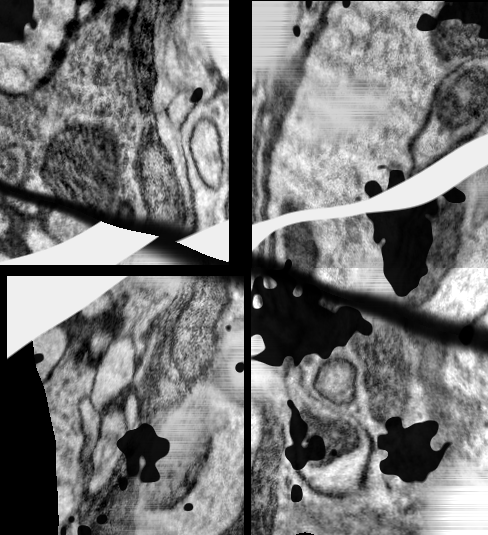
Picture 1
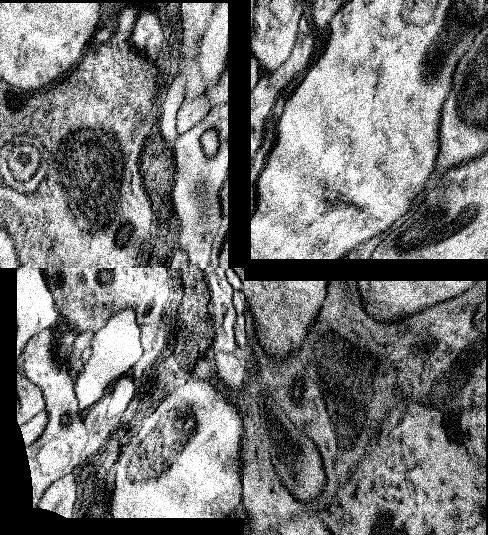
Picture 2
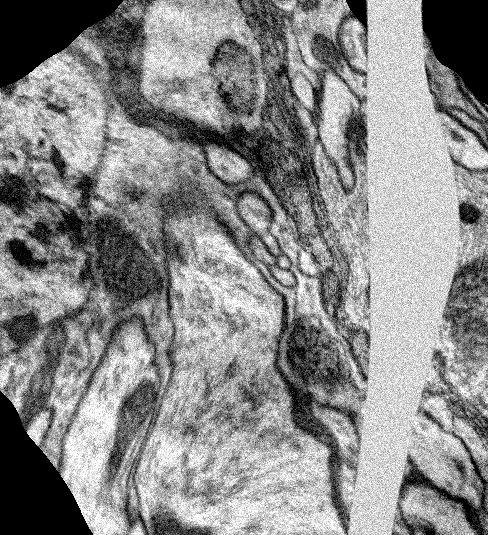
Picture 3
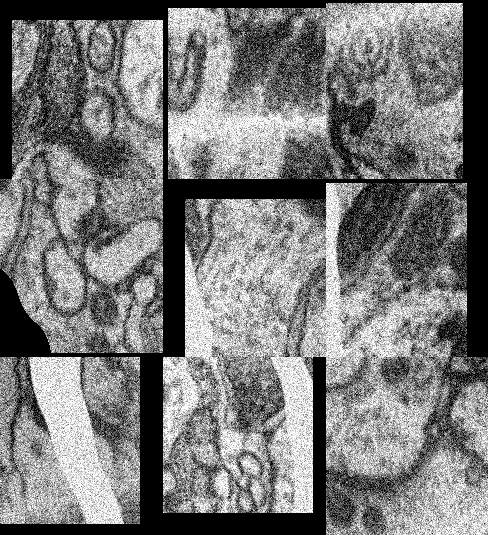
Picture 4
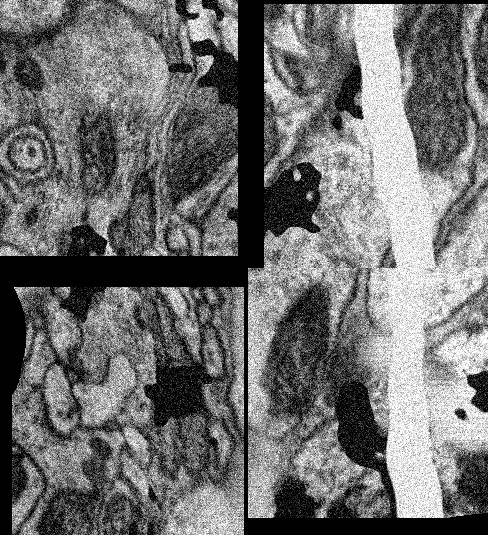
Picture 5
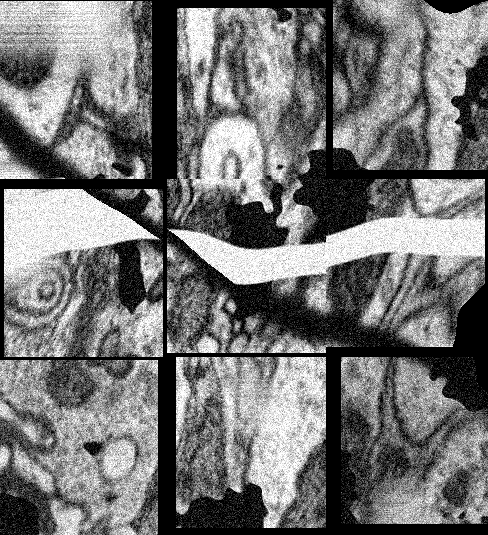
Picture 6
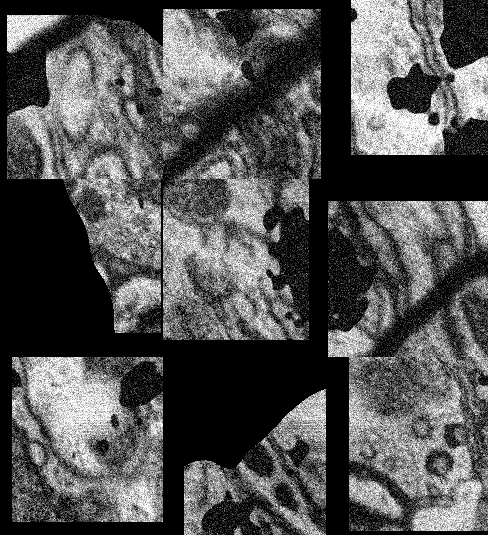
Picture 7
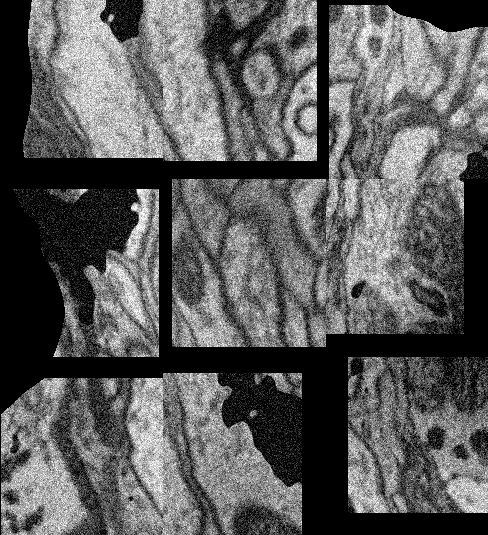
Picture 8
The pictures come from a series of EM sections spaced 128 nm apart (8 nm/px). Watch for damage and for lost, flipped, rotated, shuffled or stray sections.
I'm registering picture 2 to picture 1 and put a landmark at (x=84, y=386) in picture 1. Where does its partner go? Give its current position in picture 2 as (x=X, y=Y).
(x=75, y=357)

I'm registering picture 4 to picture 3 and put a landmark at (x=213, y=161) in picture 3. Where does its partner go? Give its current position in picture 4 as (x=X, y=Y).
(x=117, y=104)

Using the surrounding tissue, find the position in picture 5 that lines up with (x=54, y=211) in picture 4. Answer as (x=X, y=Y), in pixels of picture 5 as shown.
(x=55, y=344)

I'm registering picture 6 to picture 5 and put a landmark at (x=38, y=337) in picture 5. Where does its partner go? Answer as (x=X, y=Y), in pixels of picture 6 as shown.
(x=16, y=449)

